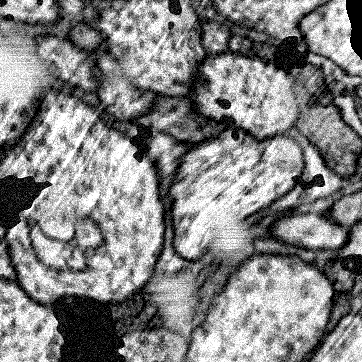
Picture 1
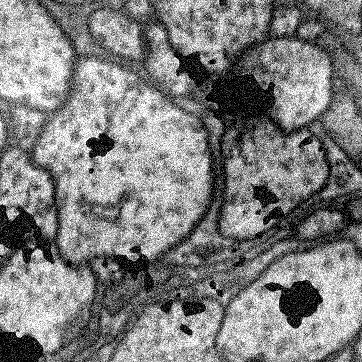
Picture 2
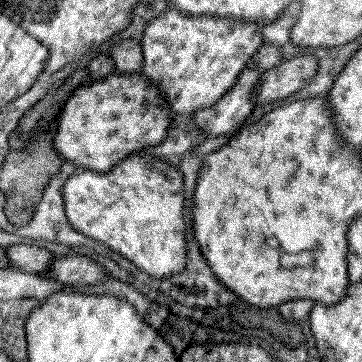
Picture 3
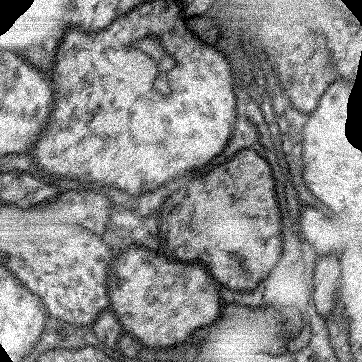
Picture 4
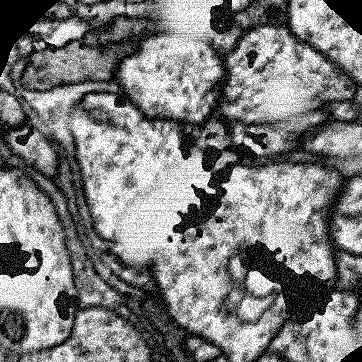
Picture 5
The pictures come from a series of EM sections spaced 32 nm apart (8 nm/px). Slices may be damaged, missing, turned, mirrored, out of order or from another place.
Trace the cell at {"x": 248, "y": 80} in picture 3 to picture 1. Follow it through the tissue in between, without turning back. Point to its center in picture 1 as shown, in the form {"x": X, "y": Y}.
{"x": 122, "y": 102}

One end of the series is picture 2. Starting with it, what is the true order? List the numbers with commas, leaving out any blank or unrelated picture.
2, 3, 4, 5, 1

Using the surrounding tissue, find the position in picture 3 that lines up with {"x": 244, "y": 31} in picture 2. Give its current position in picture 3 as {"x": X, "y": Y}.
{"x": 166, "y": 65}

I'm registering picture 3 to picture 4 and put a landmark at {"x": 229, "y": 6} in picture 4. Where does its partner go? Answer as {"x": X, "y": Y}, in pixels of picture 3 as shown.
{"x": 301, "y": 344}

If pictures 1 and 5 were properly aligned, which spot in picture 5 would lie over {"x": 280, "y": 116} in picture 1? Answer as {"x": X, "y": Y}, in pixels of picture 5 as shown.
{"x": 134, "y": 81}

